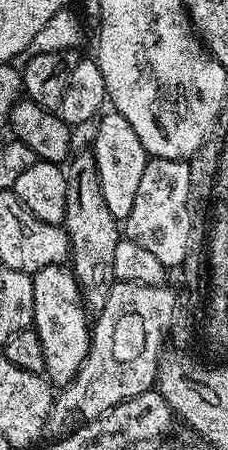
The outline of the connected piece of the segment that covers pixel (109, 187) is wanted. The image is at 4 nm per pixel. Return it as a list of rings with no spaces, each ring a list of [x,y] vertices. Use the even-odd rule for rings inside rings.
[[[116,111],[102,112],[95,128],[97,137],[91,143],[91,150],[97,164],[103,199],[107,199],[107,211],[112,220],[125,223],[131,215],[131,207],[135,207],[135,199],[141,193],[142,185],[147,181],[147,154],[131,123],[127,123],[127,119],[123,119],[123,115]]]

